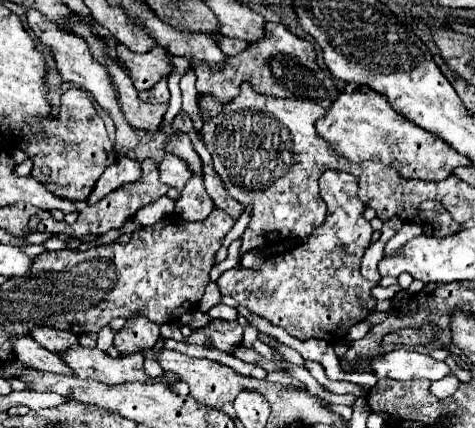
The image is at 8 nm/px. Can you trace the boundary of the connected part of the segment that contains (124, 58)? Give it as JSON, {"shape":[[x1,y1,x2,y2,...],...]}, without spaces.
{"shape":[[125,46,117,50,117,58,125,64,133,84,137,90,147,90,159,82,161,76,169,74,171,62,167,60,161,46,151,48,145,56,137,56,137,52,129,52]]}

